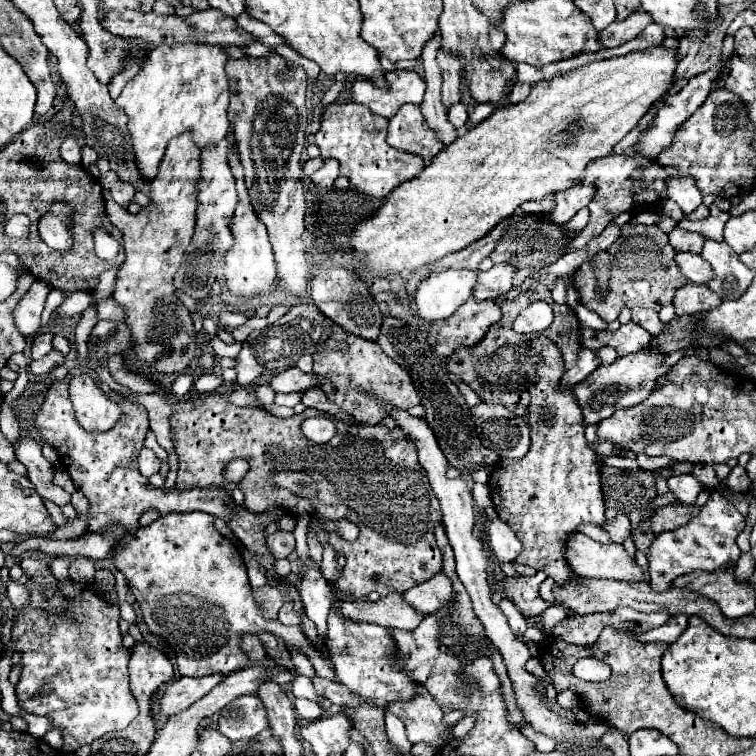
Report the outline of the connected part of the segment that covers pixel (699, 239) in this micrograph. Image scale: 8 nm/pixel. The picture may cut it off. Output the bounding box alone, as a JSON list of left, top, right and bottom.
[668,228,706,254]

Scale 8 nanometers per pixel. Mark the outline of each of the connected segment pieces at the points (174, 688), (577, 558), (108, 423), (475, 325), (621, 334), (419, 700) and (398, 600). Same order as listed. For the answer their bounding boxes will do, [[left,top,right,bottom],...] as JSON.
[[160,674,222,716],[564,532,644,580],[69,375,120,432],[428,298,502,356],[582,322,652,356],[384,686,448,748],[340,592,426,630]]

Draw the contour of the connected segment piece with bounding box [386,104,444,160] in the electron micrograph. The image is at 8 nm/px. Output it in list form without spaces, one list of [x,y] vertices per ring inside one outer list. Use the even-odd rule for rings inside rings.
[[[416,104],[402,106],[398,114],[390,118],[386,142],[392,148],[418,154],[424,160],[432,160],[444,148],[434,136],[434,132],[430,132],[430,126],[422,116],[420,106]]]

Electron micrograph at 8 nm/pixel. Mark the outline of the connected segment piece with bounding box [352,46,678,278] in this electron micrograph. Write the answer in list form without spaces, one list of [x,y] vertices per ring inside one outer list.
[[[652,46],[622,58],[592,62],[570,70],[570,74],[534,84],[524,102],[498,108],[454,144],[446,146],[418,176],[396,186],[382,208],[352,230],[352,250],[366,254],[366,264],[374,278],[406,270],[414,272],[486,236],[496,224],[512,216],[522,202],[542,200],[548,194],[574,186],[584,178],[584,170],[590,162],[608,156],[612,148],[640,124],[650,106],[664,98],[674,84],[678,66],[676,56],[678,52],[674,48]]]

